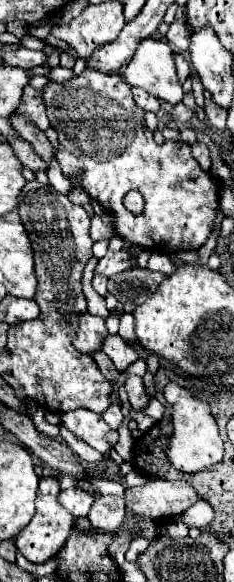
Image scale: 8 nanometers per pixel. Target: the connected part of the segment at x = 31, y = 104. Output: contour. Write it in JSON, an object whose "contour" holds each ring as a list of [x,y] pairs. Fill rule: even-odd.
{"contour":[[[30,85],[24,87],[22,101],[20,101],[16,113],[34,121],[42,131],[46,131],[50,127],[50,121],[48,121],[48,115],[46,115],[46,105],[42,101],[42,91],[38,91]]]}

